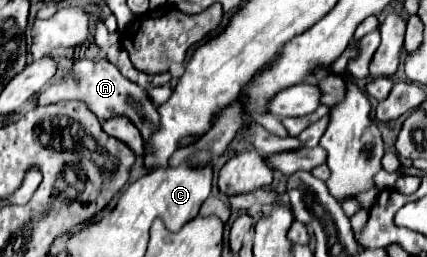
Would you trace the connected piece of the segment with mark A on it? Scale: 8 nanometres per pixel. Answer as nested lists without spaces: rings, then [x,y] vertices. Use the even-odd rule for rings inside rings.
[[[77,60],[71,72],[55,78],[55,82],[49,84],[39,94],[39,104],[51,104],[51,102],[61,102],[61,100],[85,102],[99,116],[99,120],[107,120],[111,116],[123,114],[139,128],[145,140],[159,128],[157,106],[149,100],[143,88],[127,80],[109,60]]]

